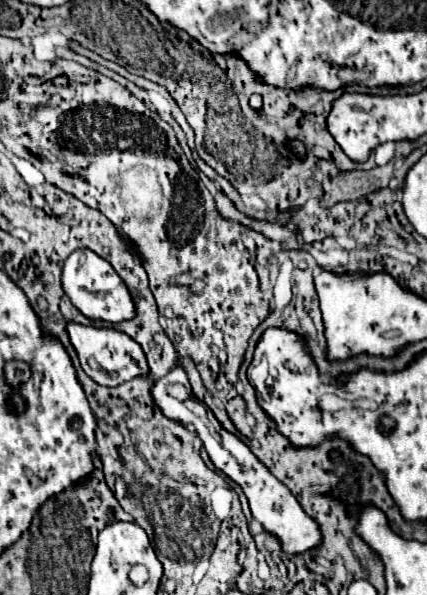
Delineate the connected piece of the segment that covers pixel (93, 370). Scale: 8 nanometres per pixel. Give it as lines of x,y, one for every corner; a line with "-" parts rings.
67,324
71,342
79,354
83,370
101,386
119,386
135,376
149,376
149,366
143,348
125,332
115,328
95,328
81,324

